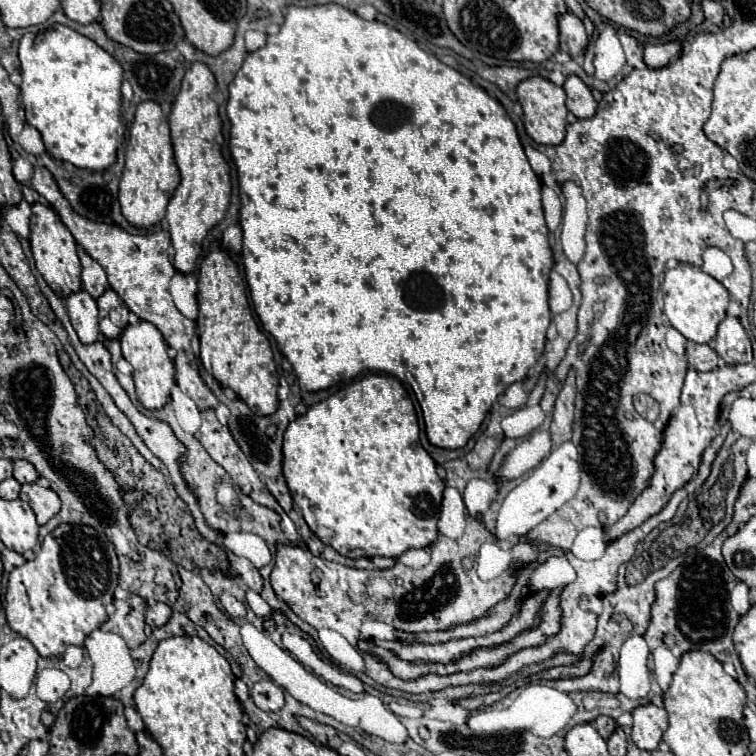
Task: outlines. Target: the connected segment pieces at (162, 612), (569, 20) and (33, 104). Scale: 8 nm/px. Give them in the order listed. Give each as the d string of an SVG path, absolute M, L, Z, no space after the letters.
M150 603L146 611L146 623L150 627L162 627L172 615L172 609L166 603Z
M566 11L558 17L558 31L560 31L562 51L570 53L572 57L578 57L584 53L588 45L588 35L584 29L584 23L572 11Z
M60 23L42 33L26 33L18 55L26 121L40 131L46 151L80 169L110 167L127 134L120 113L122 65L98 43Z

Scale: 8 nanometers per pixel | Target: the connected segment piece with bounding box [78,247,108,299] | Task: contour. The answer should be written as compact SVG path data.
M78 247L78 257L82 261L82 287L94 299L98 299L104 293L104 289L108 287L106 273L90 255L86 255L86 251L82 251L82 247Z

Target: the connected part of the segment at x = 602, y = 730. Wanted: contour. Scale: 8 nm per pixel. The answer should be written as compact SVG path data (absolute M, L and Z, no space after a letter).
M598 717L598 719L594 719L594 727L598 729L598 733L600 733L600 737L602 739L608 739L610 735L612 735L612 731L614 731L614 727L616 727L616 721L614 719L610 719L610 717Z

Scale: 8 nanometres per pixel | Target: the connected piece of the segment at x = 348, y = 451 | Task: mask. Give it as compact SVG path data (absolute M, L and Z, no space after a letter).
M370 373L312 405L288 425L282 455L284 479L308 527L344 557L380 555L396 559L408 549L436 541L444 483L436 473L434 459L420 445L412 399L396 377Z

